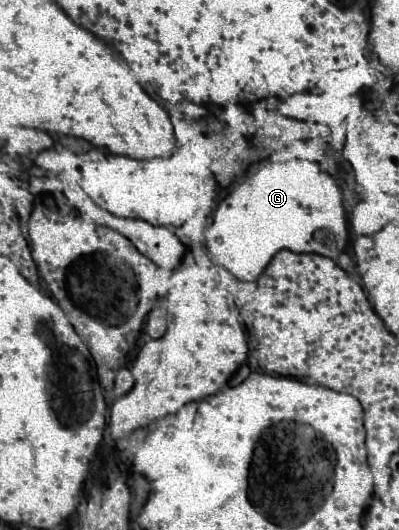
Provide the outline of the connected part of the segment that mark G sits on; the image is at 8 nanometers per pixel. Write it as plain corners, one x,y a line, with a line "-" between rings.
266,163
218,205
214,223
206,231
208,251
212,261
226,267
236,279
256,281
280,249
336,257
328,251
324,235
326,229
344,227
344,215
342,195
336,183
314,163

